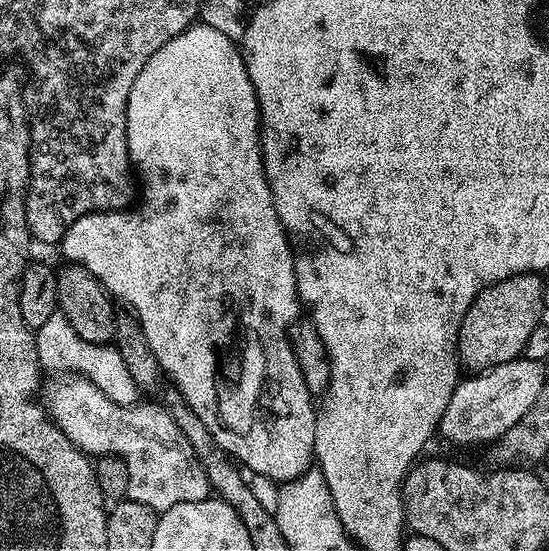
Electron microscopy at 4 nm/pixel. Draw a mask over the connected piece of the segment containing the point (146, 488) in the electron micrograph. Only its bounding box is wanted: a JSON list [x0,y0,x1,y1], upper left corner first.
[46,374,209,513]

